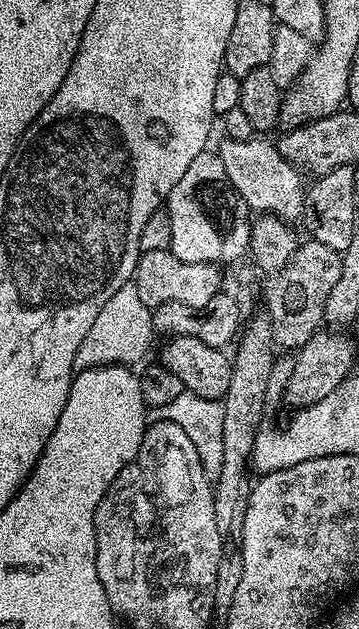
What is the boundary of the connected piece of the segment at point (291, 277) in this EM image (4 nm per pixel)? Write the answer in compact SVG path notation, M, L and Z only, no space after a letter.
M306 239L299 244L296 255L280 272L273 274L265 282L266 309L265 316L271 321L275 346L291 351L301 349L314 333L323 328L326 316L328 295L332 295L332 287L340 280L342 274L342 254L332 251L332 247L324 247L324 243Z

